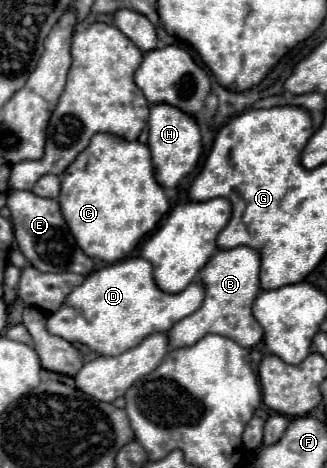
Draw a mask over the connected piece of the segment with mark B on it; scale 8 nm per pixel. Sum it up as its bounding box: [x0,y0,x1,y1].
[168,246,264,348]

